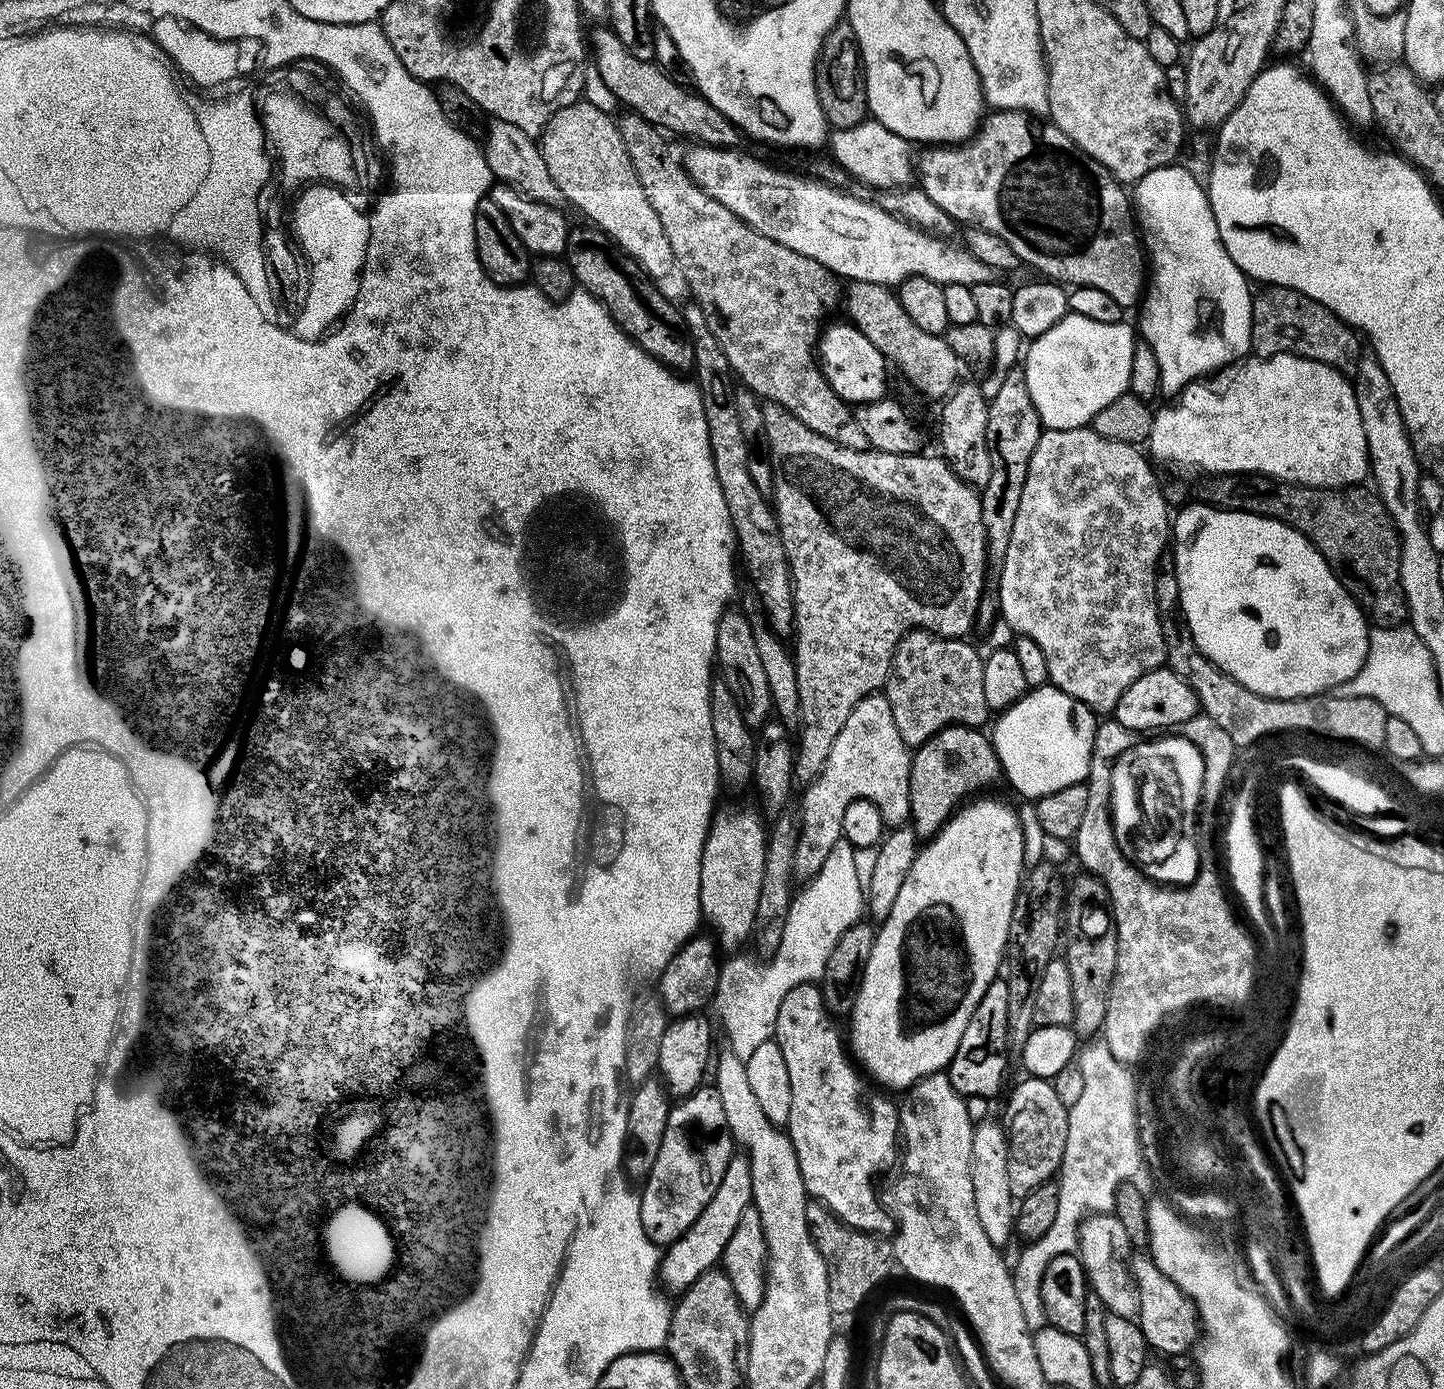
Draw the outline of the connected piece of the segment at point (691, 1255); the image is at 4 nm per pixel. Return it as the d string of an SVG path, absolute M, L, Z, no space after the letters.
M733 1154L730 1162L726 1162L726 1174L722 1174L722 1182L718 1182L714 1198L706 1202L706 1210L694 1222L694 1226L686 1230L686 1234L678 1237L673 1244L667 1245L666 1251L660 1257L658 1280L669 1293L683 1294L702 1273L721 1263L726 1242L730 1242L742 1210L746 1210L746 1206L752 1203L753 1190L754 1181L750 1179L750 1162L747 1155Z

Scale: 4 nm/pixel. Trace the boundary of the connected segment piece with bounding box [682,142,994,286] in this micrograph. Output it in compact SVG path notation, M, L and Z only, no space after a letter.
M693 143L692 149L682 156L684 169L695 184L710 198L722 202L726 210L738 214L742 222L746 222L758 234L778 242L782 246L790 246L798 254L806 254L806 258L814 258L814 262L822 262L838 278L845 276L845 281L861 280L875 284L899 286L912 276L921 276L932 280L935 284L966 284L986 283L993 279L994 273L986 262L980 262L963 247L955 248L947 239L932 236L899 220L894 214L880 208L879 203L859 200L848 190L834 188L823 180L817 180L807 174L795 176L792 172L783 172L756 156L747 156L736 148L715 148L709 144Z

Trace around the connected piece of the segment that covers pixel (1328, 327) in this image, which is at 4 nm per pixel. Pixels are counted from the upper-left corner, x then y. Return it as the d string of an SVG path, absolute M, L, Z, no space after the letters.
M1277 284L1259 290L1261 292L1257 291L1252 297L1252 352L1257 357L1304 356L1345 374L1355 373L1362 359L1362 340L1351 326L1298 290Z

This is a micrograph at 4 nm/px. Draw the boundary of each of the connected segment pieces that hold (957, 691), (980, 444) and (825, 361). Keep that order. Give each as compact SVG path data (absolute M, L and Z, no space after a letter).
M917 630L915 632L907 632L898 642L896 653L892 659L892 673L888 676L888 682L884 685L883 695L888 697L890 702L890 714L894 714L894 726L898 726L898 734L902 734L902 742L908 744L909 749L915 750L928 741L934 734L938 734L938 730L948 728L952 724L965 724L968 728L980 728L987 722L988 716L990 720L990 709L986 706L986 690L982 687L982 670L984 669L984 661L981 653L976 653L976 648L972 644L964 644L968 642L949 642L945 637L935 636L932 632Z
M961 382L939 405L940 408L940 449L939 455L947 460L954 474L962 482L982 490L990 482L990 446L986 446L986 422L988 402L980 392L980 384Z
M850 322L844 324L829 323L823 329L818 345L818 363L824 376L836 395L844 399L849 406L873 404L875 400L883 400L889 395L888 371L890 365L884 355Z

